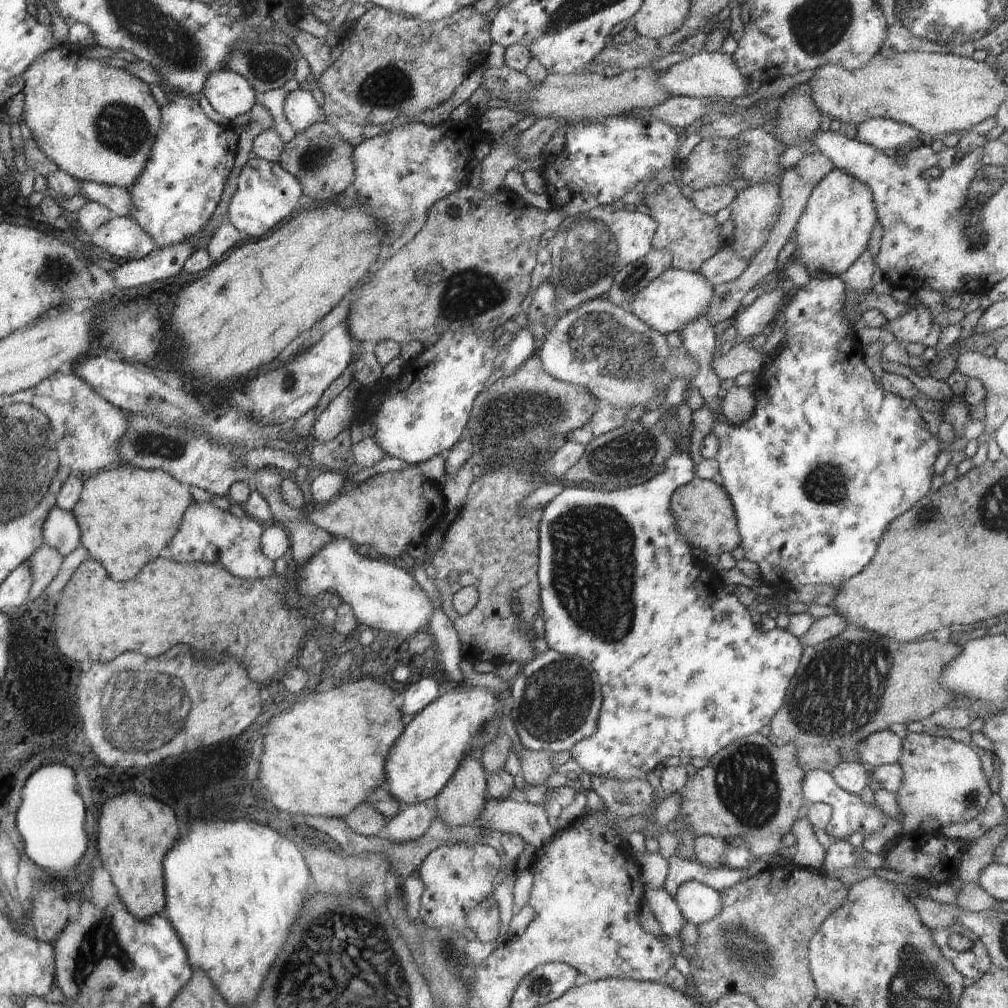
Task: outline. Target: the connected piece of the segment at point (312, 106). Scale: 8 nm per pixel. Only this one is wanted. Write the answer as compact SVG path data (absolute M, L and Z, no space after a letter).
M308 86L288 93L283 106L283 114L296 133L314 126L323 111L324 108L316 102Z

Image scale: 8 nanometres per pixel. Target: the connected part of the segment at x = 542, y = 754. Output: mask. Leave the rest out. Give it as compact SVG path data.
M528 748L520 751L521 773L524 774L524 782L532 786L544 785L550 774L555 774L552 762L562 765L570 759L568 752L549 753L548 751L533 752Z

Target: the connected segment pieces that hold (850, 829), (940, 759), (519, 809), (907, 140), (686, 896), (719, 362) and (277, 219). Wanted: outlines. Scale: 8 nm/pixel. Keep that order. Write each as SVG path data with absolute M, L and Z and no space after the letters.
M812 770L810 774L806 774L801 783L804 796L812 803L824 803L830 806L832 810L832 819L826 830L829 836L835 841L847 841L854 833L862 831L864 840L871 839L872 834L880 834L890 818L883 810L875 804L866 804L862 800L860 794L851 794L846 792L844 788L838 786L831 774L826 774L822 770Z
M909 733L904 738L904 750L898 763L904 770L904 776L902 776L902 786L896 794L896 803L900 806L904 817L908 816L912 820L932 820L934 816L934 820L940 822L942 827L972 820L986 808L988 798L993 794L980 758L968 745L952 739Z
M488 794L482 814L478 814L476 825L481 823L488 833L512 834L538 852L552 843L556 832L548 822L549 815L544 812L544 805L496 800L489 796Z
M876 118L858 125L857 136L881 152L897 152L919 143L919 131L889 119Z
M697 881L683 883L674 900L684 919L692 924L710 922L722 912L720 892Z
M748 339L735 341L734 347L727 353L716 353L712 360L712 370L720 380L732 379L743 372L756 375L762 366L768 362L768 355L762 349L752 348Z
M257 157L249 159L240 172L238 188L228 208L227 222L247 236L260 238L298 209L303 194L300 182L278 163L265 162Z

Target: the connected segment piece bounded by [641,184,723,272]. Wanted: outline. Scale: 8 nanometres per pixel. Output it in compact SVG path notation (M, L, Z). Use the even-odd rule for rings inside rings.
M654 184L648 192L641 194L644 206L648 206L648 215L654 218L658 228L652 238L654 250L670 250L672 269L697 272L700 266L717 254L723 247L720 245L721 224L712 214L701 213L690 198L686 198L680 188L662 188Z

